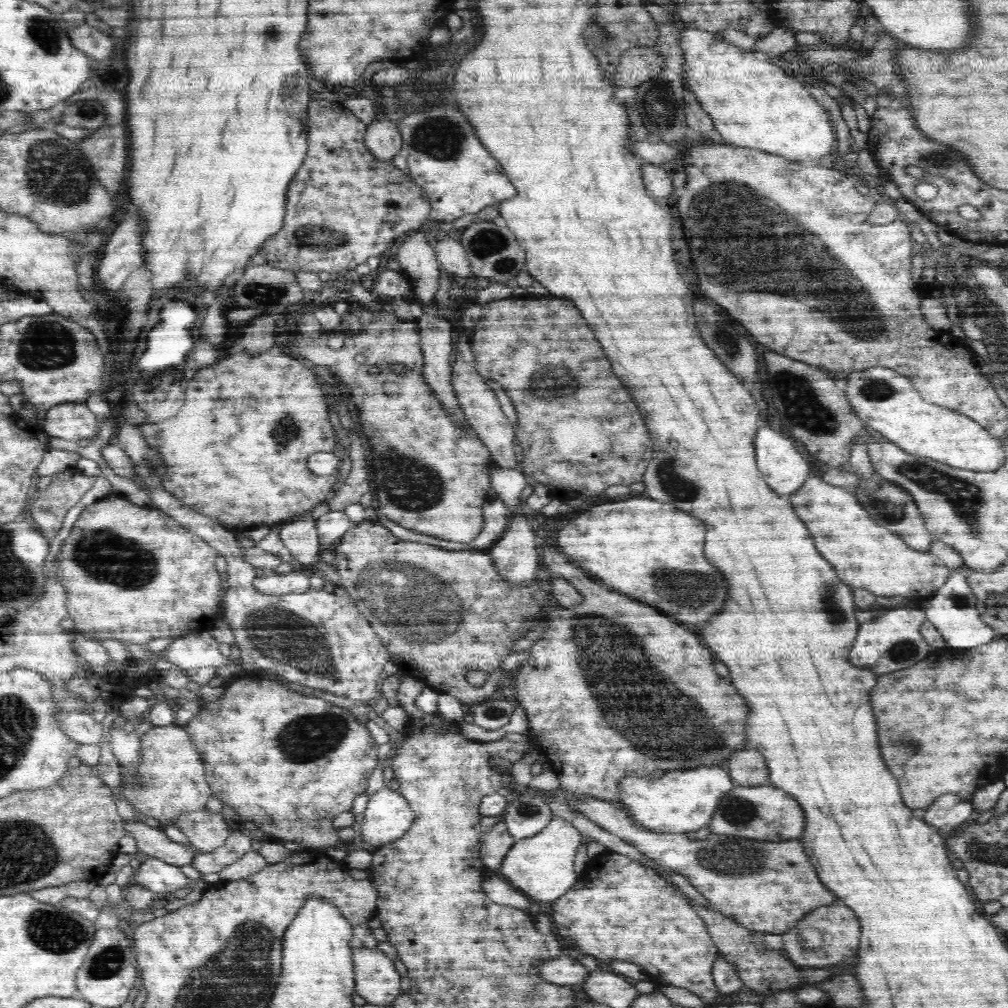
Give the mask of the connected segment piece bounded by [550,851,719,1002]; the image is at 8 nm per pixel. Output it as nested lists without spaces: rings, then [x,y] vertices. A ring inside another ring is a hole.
[[[609,851],[601,853],[598,858],[591,861],[585,877],[578,878],[578,882],[576,882],[576,884],[574,884],[564,896],[561,896],[558,900],[553,902],[552,908],[550,918],[552,918],[551,921],[553,922],[552,926],[554,934],[564,943],[574,945],[574,947],[578,948],[582,954],[592,954],[598,962],[604,960],[604,962],[608,962],[608,964],[610,963],[610,960],[626,960],[626,962],[638,964],[638,966],[642,966],[642,968],[646,970],[648,976],[652,976],[652,978],[658,980],[657,984],[670,984],[670,986],[686,988],[686,990],[689,990],[692,994],[696,994],[700,999],[704,998],[704,1000],[708,1000],[708,1002],[714,1000],[716,994],[719,993],[718,987],[716,987],[716,983],[714,983],[714,979],[712,978],[713,964],[714,961],[717,960],[719,952],[716,943],[711,939],[706,923],[697,916],[693,907],[686,901],[684,894],[677,887],[672,885],[667,877],[664,878],[662,874],[658,874],[658,872],[648,869],[645,865],[636,862],[633,858],[628,858],[622,854]],[[578,886],[584,886],[584,890],[578,892]]]

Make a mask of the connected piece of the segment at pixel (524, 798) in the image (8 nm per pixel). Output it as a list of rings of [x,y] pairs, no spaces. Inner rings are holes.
[[[514,790],[507,797],[509,804],[502,819],[517,841],[532,838],[553,817],[551,807],[542,798],[538,799],[534,790]]]

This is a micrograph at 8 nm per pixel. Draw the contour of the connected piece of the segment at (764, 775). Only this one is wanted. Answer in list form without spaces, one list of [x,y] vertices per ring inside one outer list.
[[[742,750],[736,752],[730,762],[730,776],[735,786],[770,786],[768,770],[766,770],[765,758],[758,750]]]

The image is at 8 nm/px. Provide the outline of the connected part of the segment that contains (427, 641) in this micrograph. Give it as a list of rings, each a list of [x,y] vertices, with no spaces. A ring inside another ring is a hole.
[[[372,522],[354,524],[341,541],[333,545],[332,552],[335,556],[333,564],[336,564],[334,572],[340,574],[342,586],[352,596],[347,596],[348,602],[358,606],[364,618],[370,620],[374,632],[402,673],[423,681],[439,694],[454,695],[466,707],[483,702],[491,695],[499,695],[505,672],[500,667],[502,660],[512,654],[514,644],[524,638],[532,629],[534,620],[542,616],[542,606],[532,597],[533,592],[545,589],[542,573],[525,587],[508,585],[492,563],[489,550],[452,551],[436,546],[422,546],[422,543],[405,542],[395,538],[392,531],[385,526]],[[410,616],[416,620],[424,620],[424,626],[420,626],[420,630],[418,624],[404,626]],[[418,632],[422,632],[424,636],[418,638]],[[470,670],[488,672],[489,679],[481,687],[474,687],[465,679]]]

